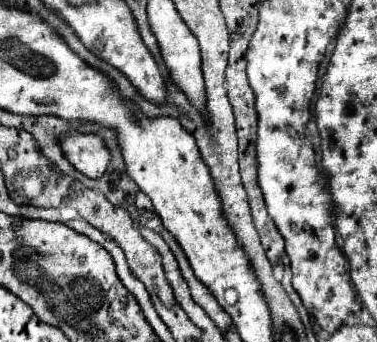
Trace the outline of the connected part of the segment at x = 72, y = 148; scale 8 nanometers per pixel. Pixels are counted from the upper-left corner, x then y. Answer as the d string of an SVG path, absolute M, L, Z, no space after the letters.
M79 133L65 135L61 139L63 153L71 161L75 169L85 173L91 179L97 179L105 173L107 163L109 163L109 151L105 149L103 141L99 137L85 137Z

